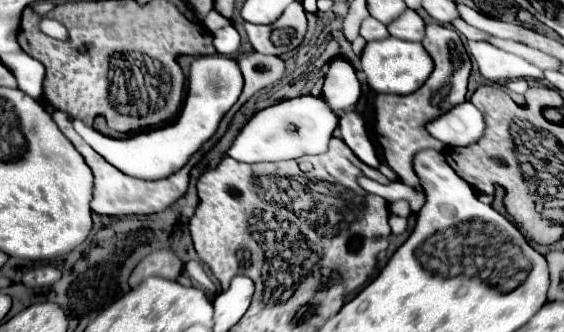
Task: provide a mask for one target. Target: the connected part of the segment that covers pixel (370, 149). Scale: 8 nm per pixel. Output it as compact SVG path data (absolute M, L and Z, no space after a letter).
M357 110L345 112L339 122L341 138L357 154L357 158L361 158L367 166L379 168L379 158L375 154L375 146L371 144L367 128L363 124L365 124L365 120L363 120L361 112L357 112Z

